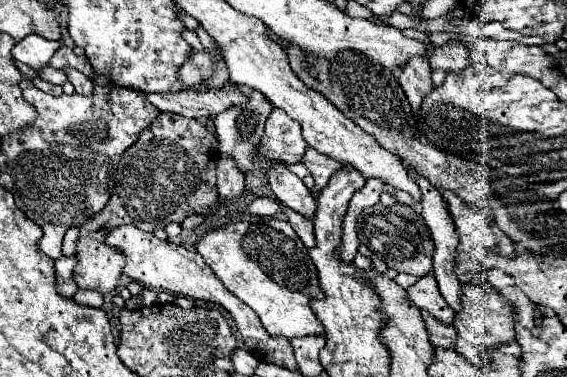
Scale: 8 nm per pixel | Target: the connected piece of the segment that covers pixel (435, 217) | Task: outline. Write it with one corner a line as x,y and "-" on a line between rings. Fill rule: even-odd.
409,168
411,176
417,180
421,192
423,192
423,198
421,198
421,206
423,206
423,218
425,218
425,224
431,232
431,238
435,242
435,254
433,254
433,272
435,272
435,278
437,278
437,284
439,284
439,290
443,294
443,298
447,300
447,304
459,312
459,292
461,292
461,282
459,278
455,276
455,254
457,254
457,244
459,244
459,236
455,232
455,226
453,226
453,220
449,216
449,210
447,210
447,204
443,202
441,194
431,186
431,182
427,178
423,178
421,174
417,174
413,168

